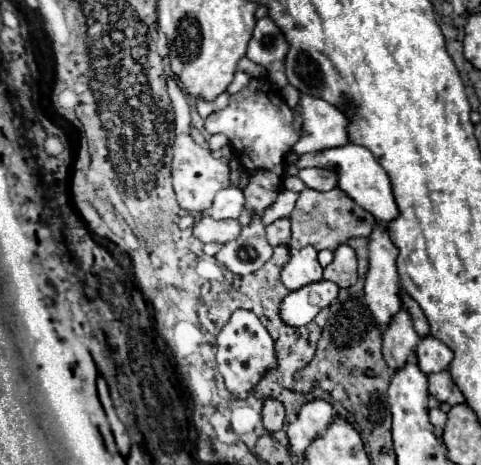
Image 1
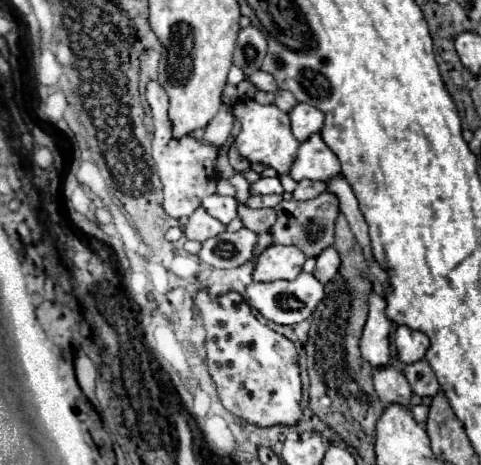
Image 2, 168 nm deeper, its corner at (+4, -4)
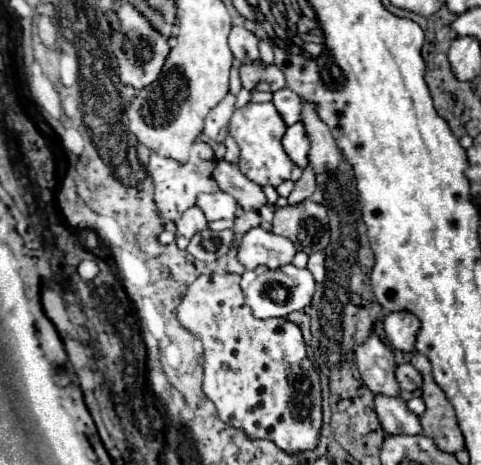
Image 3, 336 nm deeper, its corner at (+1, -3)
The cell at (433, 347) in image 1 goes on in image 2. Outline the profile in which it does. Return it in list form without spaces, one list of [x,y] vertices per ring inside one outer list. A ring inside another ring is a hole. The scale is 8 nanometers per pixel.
[[[400,325],[396,329],[396,347],[398,347],[398,359],[404,365],[412,365],[416,361],[422,361],[426,357],[426,351],[430,347],[428,337],[424,337],[424,333],[420,331],[412,331],[406,325]]]

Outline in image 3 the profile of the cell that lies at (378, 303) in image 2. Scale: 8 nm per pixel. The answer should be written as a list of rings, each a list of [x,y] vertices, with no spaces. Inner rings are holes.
[[[371,334],[355,350],[357,370],[365,386],[373,394],[399,396],[399,384],[395,380],[395,356],[387,344],[383,344],[375,334]]]

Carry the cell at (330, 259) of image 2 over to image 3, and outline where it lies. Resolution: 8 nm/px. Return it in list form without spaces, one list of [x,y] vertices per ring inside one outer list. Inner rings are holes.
[[[315,252],[309,256],[309,262],[307,262],[307,270],[313,274],[315,282],[321,284],[323,278],[325,278],[325,254],[323,252]]]

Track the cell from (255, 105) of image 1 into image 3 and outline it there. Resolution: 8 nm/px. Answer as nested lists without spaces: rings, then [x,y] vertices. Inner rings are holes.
[[[247,102],[243,108],[235,110],[231,118],[231,136],[239,146],[237,166],[247,178],[255,180],[259,186],[279,186],[291,176],[293,162],[281,146],[283,128],[287,126],[283,124],[283,118],[275,112],[275,106],[271,102],[267,104]]]

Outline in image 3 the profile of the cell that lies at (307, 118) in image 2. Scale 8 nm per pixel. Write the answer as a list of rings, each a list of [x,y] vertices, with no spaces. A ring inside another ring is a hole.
[[[287,86],[273,92],[273,104],[279,112],[279,116],[285,120],[285,124],[295,124],[299,122],[299,108],[301,108],[301,98],[291,92]]]

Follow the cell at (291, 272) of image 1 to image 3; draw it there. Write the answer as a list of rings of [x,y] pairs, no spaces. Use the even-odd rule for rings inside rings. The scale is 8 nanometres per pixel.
[[[261,226],[249,228],[237,242],[237,258],[239,262],[251,270],[259,264],[265,264],[267,268],[279,268],[283,264],[289,264],[297,252],[295,244],[287,240],[285,236],[277,236],[273,232],[263,230]]]

